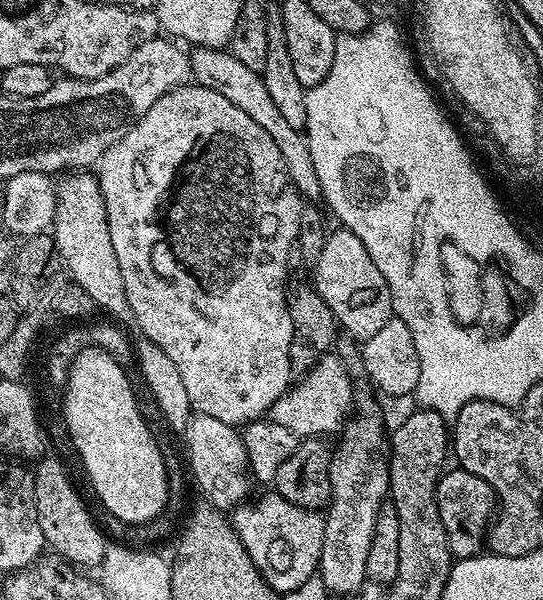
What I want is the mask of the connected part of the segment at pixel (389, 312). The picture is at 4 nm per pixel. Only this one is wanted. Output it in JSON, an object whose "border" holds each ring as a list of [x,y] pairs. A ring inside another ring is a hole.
{"border":[[[335,227],[327,233],[321,259],[317,259],[313,273],[313,287],[321,295],[324,306],[333,311],[338,328],[356,342],[373,339],[395,316],[389,283],[385,283],[385,275],[381,275],[377,263],[373,263],[369,251],[365,251],[365,243],[361,243],[353,231]]]}

